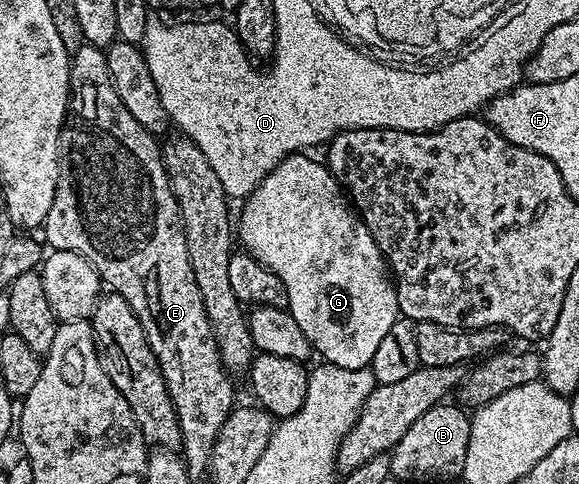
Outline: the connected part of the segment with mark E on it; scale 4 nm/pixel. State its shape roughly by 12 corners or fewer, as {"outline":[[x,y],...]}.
{"outline":[[70,59],[44,223],[124,296],[187,467],[235,409],[159,139]]}

